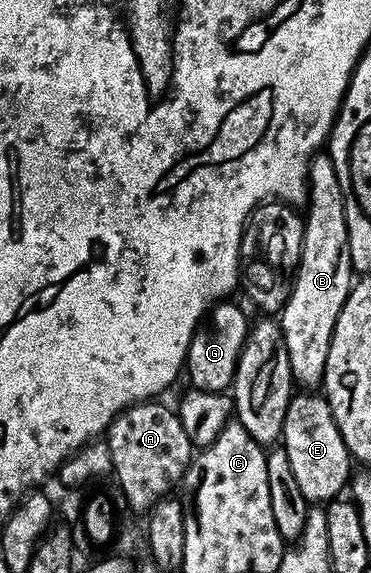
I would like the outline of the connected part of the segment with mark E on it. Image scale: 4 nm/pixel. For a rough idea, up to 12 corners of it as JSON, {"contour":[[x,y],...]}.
{"contour":[[293,393],[282,445],[308,503],[345,493],[354,459],[327,398]]}

